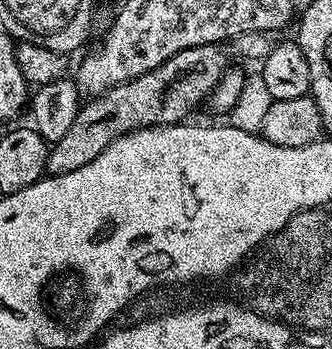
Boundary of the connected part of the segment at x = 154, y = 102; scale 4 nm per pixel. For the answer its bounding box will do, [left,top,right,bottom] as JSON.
[46,43,230,175]

